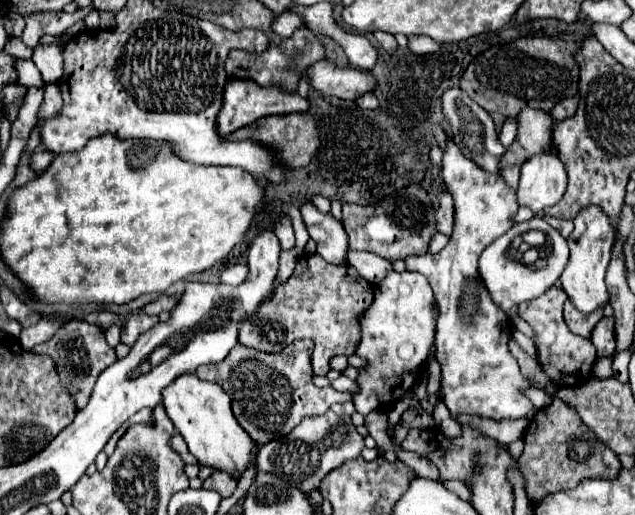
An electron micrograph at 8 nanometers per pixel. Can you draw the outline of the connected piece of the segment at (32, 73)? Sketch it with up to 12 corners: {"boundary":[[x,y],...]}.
{"boundary":[[18,61],[18,83],[28,91],[42,89],[40,71],[32,61]]}

